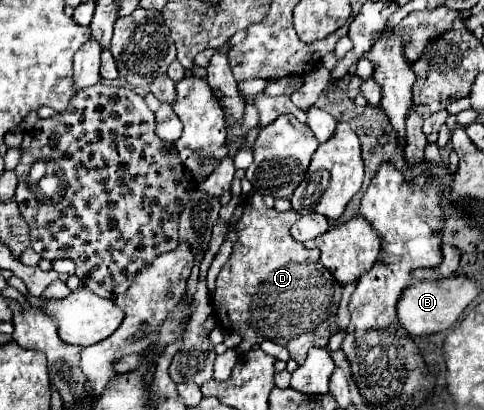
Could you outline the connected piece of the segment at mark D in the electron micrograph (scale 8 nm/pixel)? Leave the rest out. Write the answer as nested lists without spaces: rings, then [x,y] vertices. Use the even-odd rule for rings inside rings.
[[[255,193],[247,205],[241,221],[237,223],[237,241],[233,245],[233,253],[217,275],[217,291],[213,295],[215,317],[225,331],[237,331],[241,335],[241,343],[235,347],[237,353],[249,351],[253,345],[263,341],[273,341],[285,347],[299,365],[303,365],[307,351],[311,347],[327,347],[329,341],[329,323],[333,321],[335,309],[341,299],[341,285],[333,279],[333,275],[319,263],[317,249],[305,249],[303,243],[295,241],[289,235],[291,225],[301,215],[295,211],[275,211],[265,207],[259,193]]]

